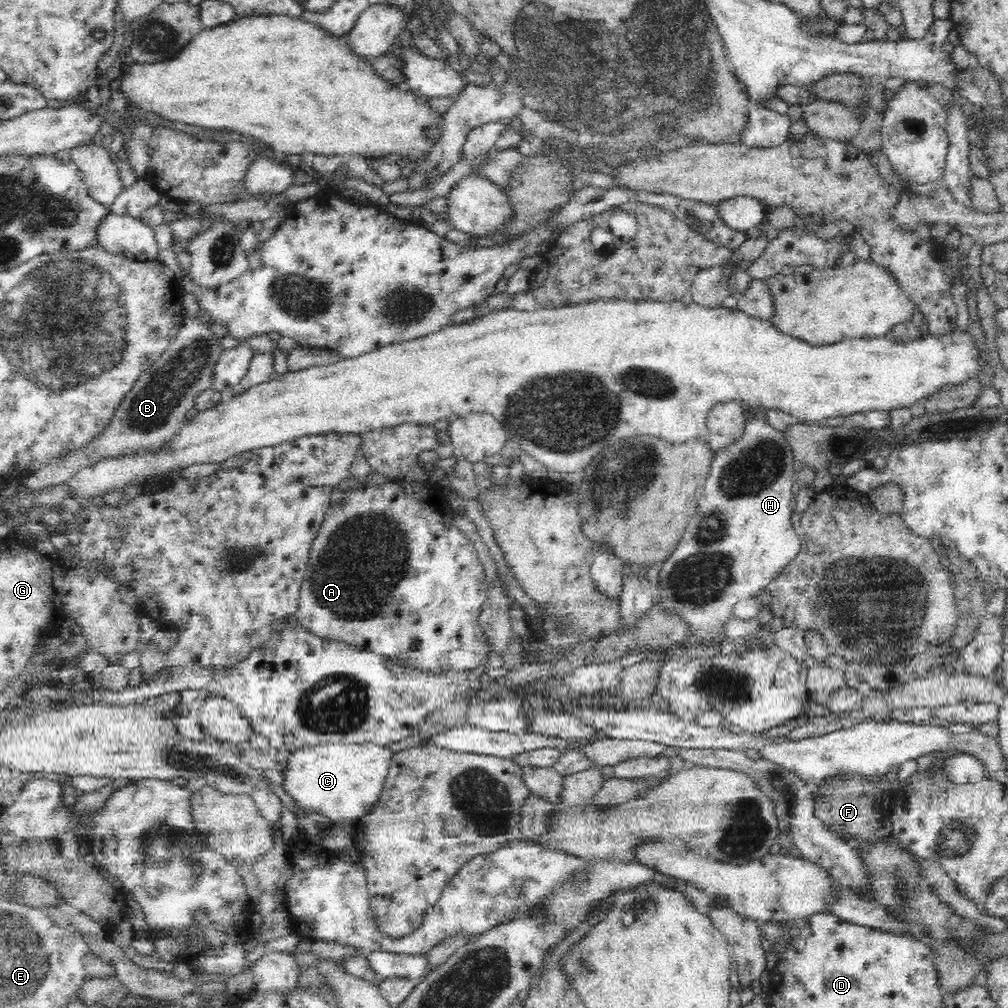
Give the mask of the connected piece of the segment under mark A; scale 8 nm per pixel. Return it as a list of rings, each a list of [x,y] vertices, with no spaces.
[[[433,478],[421,481],[406,481],[403,479],[388,479],[386,484],[373,486],[353,485],[344,492],[340,504],[333,504],[326,513],[324,523],[321,525],[310,551],[308,568],[304,582],[299,592],[299,609],[295,614],[297,624],[308,629],[320,638],[334,638],[340,642],[348,642],[358,646],[360,650],[368,650],[384,656],[396,656],[400,663],[420,670],[428,670],[432,674],[440,672],[442,668],[454,670],[472,670],[476,666],[486,664],[488,654],[493,652],[493,646],[484,634],[479,623],[479,616],[486,602],[488,594],[488,581],[484,574],[484,566],[478,559],[475,544],[454,526],[454,509],[451,507],[446,490]]]

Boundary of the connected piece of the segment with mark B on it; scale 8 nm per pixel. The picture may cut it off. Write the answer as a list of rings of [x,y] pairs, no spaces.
[[[186,317],[168,350],[149,370],[140,374],[134,387],[118,402],[108,426],[104,426],[104,430],[100,430],[86,446],[55,455],[48,462],[26,470],[19,484],[36,494],[48,486],[67,483],[80,469],[96,464],[100,458],[157,448],[170,442],[187,422],[186,412],[194,407],[196,396],[212,387],[214,366],[223,350],[220,341],[212,328],[204,327],[196,317]]]

